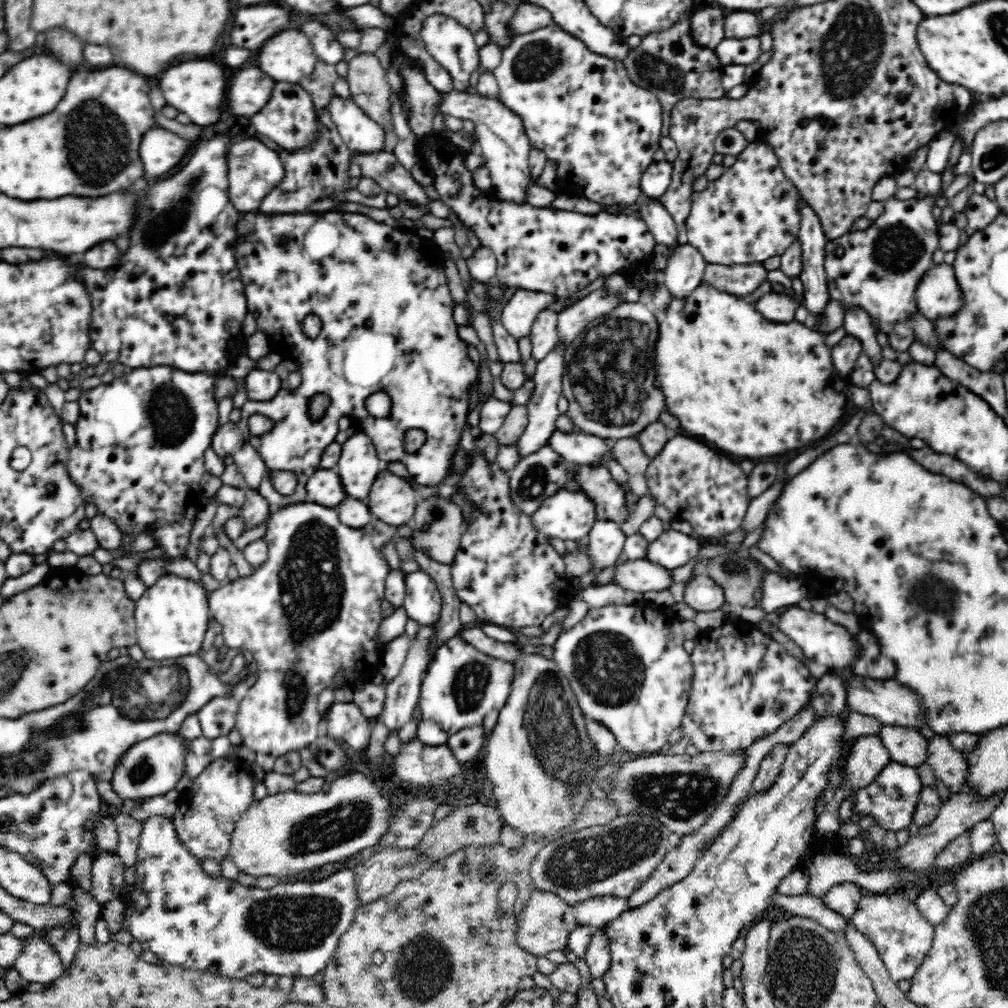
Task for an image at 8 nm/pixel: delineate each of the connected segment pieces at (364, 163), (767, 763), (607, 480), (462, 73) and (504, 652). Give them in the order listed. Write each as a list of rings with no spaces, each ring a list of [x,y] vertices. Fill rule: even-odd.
[[[384,150],[365,155],[358,153],[352,155],[352,159],[362,167],[362,176],[372,178],[388,194],[395,194],[400,200],[414,201],[425,207],[429,204],[424,187],[412,178],[408,169],[402,167],[393,152]]]
[[[778,742],[762,758],[758,774],[756,774],[754,783],[752,784],[752,794],[765,792],[772,784],[776,783],[778,774],[782,770],[783,762],[789,751],[789,746],[790,744],[787,742]]]
[[[582,470],[571,478],[594,501],[597,520],[626,521],[626,493],[613,481],[609,470]]]
[[[430,14],[422,20],[420,34],[431,57],[450,71],[457,92],[464,93],[472,90],[475,71],[479,66],[479,47],[476,45],[474,32],[470,32],[455,18],[444,14]]]
[[[479,624],[464,627],[456,635],[462,641],[470,644],[474,649],[479,650],[479,652],[495,657],[496,659],[506,660],[510,663],[514,663],[517,660],[518,654],[523,652],[519,643],[507,644],[506,642],[499,642],[488,637],[482,631]]]

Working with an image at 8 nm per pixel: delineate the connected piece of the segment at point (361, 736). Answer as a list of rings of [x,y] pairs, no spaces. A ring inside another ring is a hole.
[[[351,701],[334,703],[322,727],[323,733],[350,744],[356,750],[365,750],[374,730],[374,722]]]

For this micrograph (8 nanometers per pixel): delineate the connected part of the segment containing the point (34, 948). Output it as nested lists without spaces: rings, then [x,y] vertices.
[[[30,936],[14,968],[29,983],[52,984],[65,970],[60,955],[46,937]]]

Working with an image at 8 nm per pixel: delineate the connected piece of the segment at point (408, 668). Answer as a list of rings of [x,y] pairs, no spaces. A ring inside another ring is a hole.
[[[434,625],[421,626],[420,632],[417,632],[416,638],[412,640],[412,648],[410,648],[410,652],[408,652],[408,658],[406,658],[406,662],[404,662],[400,674],[388,683],[385,688],[384,707],[381,709],[380,717],[376,718],[376,722],[384,724],[384,726],[388,728],[388,736],[390,733],[400,731],[400,729],[413,718],[413,713],[418,709],[422,680],[424,680],[425,671],[431,662],[431,652],[429,652],[429,650],[431,650],[431,648],[429,648],[431,644],[429,644],[428,640],[430,640],[430,636],[434,634],[432,630],[434,630]]]

